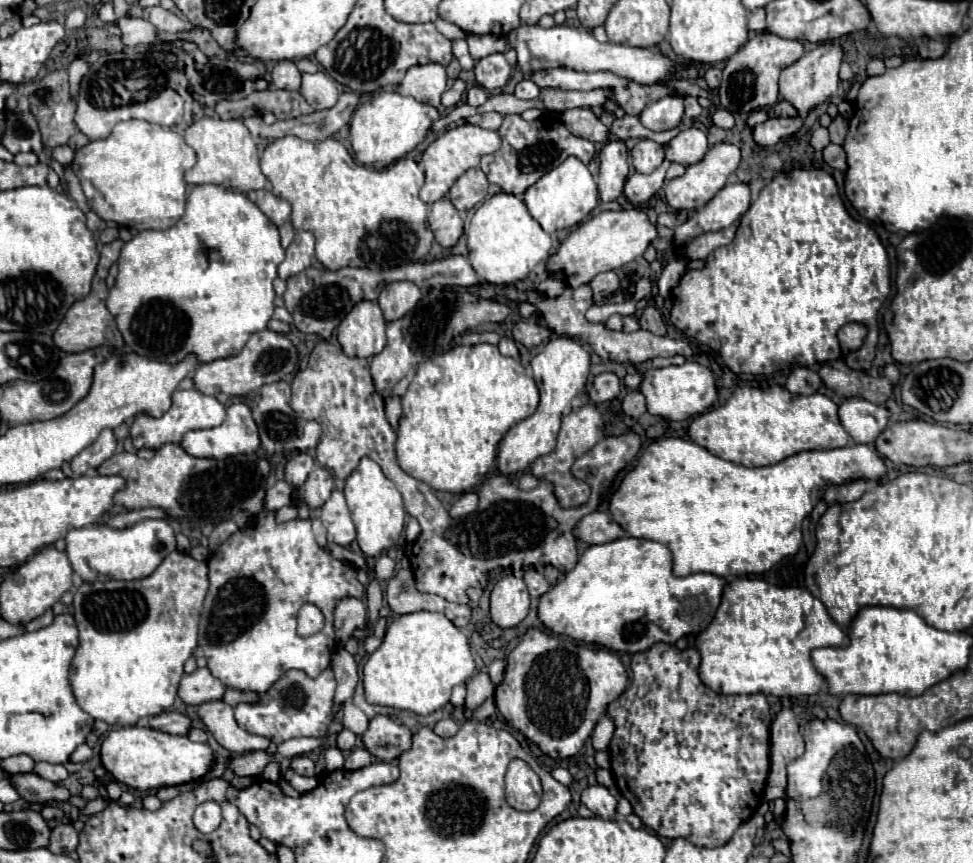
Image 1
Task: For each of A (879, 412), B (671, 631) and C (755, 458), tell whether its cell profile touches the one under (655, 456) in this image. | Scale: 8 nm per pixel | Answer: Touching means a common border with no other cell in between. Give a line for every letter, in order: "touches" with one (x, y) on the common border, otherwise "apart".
A: touches (862, 443)
B: touches (671, 559)
C: touches (763, 465)

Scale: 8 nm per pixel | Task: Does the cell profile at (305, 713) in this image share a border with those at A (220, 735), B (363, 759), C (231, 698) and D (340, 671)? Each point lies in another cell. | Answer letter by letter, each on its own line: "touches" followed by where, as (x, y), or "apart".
A: touches (246, 729)
B: apart
C: touches (247, 702)
D: touches (333, 693)

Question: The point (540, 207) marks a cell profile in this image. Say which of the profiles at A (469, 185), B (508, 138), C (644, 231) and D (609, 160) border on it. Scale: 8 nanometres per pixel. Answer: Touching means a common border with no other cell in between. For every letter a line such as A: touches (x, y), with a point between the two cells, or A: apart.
A: apart
B: touches (552, 169)
C: touches (579, 223)
D: touches (597, 187)

